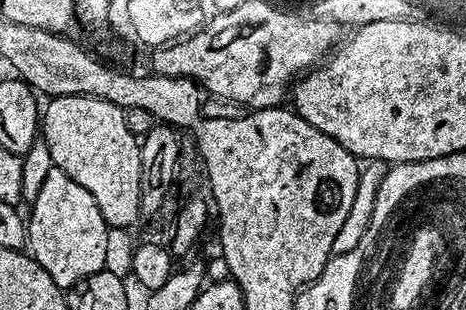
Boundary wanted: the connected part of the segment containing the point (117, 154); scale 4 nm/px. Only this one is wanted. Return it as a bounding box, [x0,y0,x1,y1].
[40,97,142,230]

